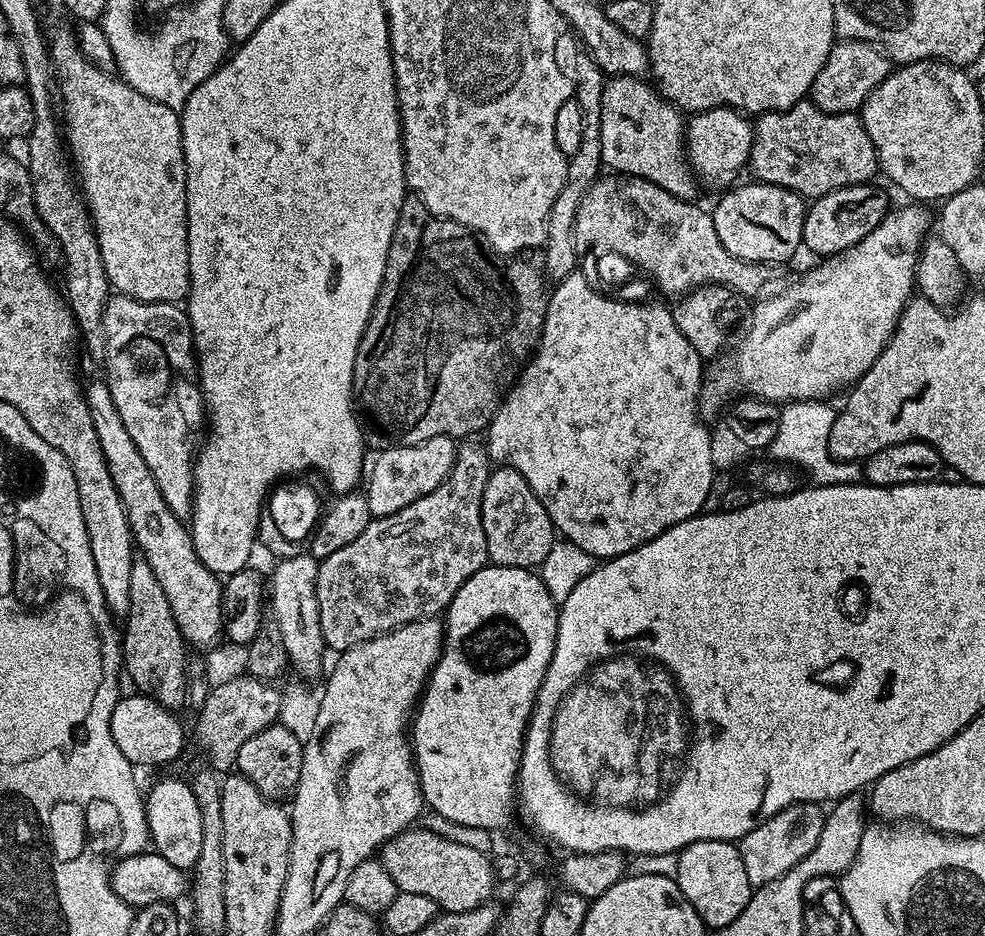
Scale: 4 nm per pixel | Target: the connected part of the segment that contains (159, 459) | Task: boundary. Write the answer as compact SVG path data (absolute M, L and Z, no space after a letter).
M112 294L108 297L108 303L104 310L104 330L106 334L105 358L102 368L108 371L106 375L106 383L110 394L114 398L114 406L118 410L122 422L126 425L126 430L130 434L130 438L134 438L134 446L138 446L142 459L146 462L146 466L150 466L150 474L154 474L154 482L158 482L158 490L162 490L162 498L166 498L166 506L170 506L170 510L174 510L174 514L181 518L191 517L192 514L192 487L194 486L194 474L192 466L196 463L196 454L198 451L198 436L196 440L195 432L200 427L203 429L206 424L206 409L204 406L204 398L198 383L198 365L196 362L196 350L194 347L194 337L192 335L192 327L188 321L188 313L179 303L175 304L144 304L141 300L135 300L129 296Z

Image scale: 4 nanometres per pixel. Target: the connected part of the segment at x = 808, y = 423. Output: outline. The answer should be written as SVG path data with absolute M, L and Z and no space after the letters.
M821 400L789 401L781 407L778 434L768 449L775 461L804 468L813 483L836 485L857 483L862 476L862 468L855 461L836 460L829 454L830 429L836 421L835 407Z

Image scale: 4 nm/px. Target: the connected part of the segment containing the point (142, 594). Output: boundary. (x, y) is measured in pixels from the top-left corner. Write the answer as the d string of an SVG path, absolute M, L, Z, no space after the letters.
M142 558L133 559L130 566L130 606L122 624L122 668L132 679L137 693L151 696L162 707L180 710L188 704L187 674L189 654L184 653L186 641L179 632L170 600L154 575L154 570Z

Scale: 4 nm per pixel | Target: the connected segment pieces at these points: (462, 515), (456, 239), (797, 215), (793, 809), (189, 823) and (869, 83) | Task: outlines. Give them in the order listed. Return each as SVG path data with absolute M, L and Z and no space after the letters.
M464 442L457 447L454 466L438 490L410 502L410 506L398 510L398 514L373 518L350 546L342 546L342 550L330 554L330 558L319 561L316 579L318 618L322 622L325 645L331 651L333 648L333 653L345 652L350 646L358 646L358 642L378 638L383 632L393 632L415 620L439 617L466 578L489 563L482 500L488 476L494 468L483 447L471 448L468 444L471 443Z
M415 194L405 195L402 202L402 210L398 214L398 222L394 226L394 238L390 242L390 250L388 251L388 257L386 258L386 270L384 271L384 277L382 278L382 286L378 290L376 295L376 301L372 307L372 317L368 319L368 325L364 327L364 333L360 339L360 345L356 351L356 357L354 358L354 370L352 371L352 394L354 397L354 404L361 413L364 412L368 415L368 420L372 423L370 426L364 428L364 438L367 447L372 450L383 450L385 448L397 448L398 446L414 446L418 442L426 442L430 438L438 438L439 436L451 436L453 438L472 438L475 432L483 433L487 429L492 415L500 408L500 403L504 401L504 397L508 395L509 388L516 383L516 377L520 374L520 369L528 363L530 357L533 355L534 349L540 342L540 335L542 334L542 326L546 322L546 310L548 309L548 297L550 295L550 284L544 275L544 269L539 263L536 264L532 260L524 260L528 258L521 258L516 254L505 254L502 252L495 252L492 247L487 244L477 233L472 229L462 226L458 222L453 220L442 220L438 216L433 216L432 211L428 209L425 204L420 201L420 197Z
M737 183L721 195L725 196L711 209L714 230L734 258L769 266L784 264L804 243L805 197L783 184L751 183Z
M792 804L769 820L762 821L757 828L750 830L750 834L739 840L742 866L746 866L746 878L750 878L753 889L782 878L786 870L798 866L802 858L811 854L814 846L818 846L825 815L825 809L820 804Z
M160 780L152 789L147 789L144 813L148 823L148 838L151 847L170 866L192 870L202 851L202 815L191 783L185 780Z
M837 39L836 43L832 45L826 66L822 66L822 70L818 70L818 78L814 78L810 99L814 106L818 106L818 110L829 112L830 114L856 112L863 108L866 98L892 71L894 71L893 61L889 60L888 54L884 49L861 40Z

